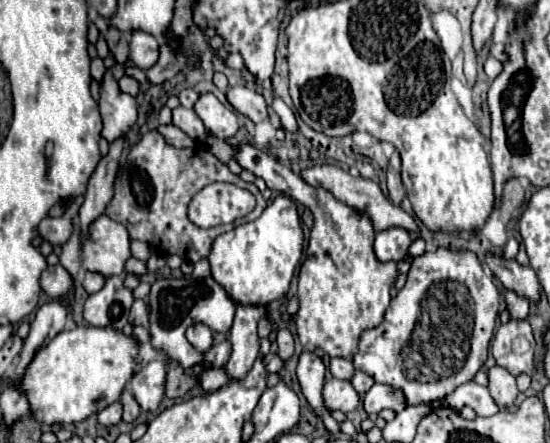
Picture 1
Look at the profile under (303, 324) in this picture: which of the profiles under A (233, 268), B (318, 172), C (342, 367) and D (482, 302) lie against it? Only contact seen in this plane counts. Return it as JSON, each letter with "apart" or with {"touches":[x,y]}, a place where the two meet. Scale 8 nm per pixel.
{"A":{"touches":[289,196]},"B":{"touches":[338,200]},"C":{"touches":[342,356]},"D":{"touches":[371,328]}}

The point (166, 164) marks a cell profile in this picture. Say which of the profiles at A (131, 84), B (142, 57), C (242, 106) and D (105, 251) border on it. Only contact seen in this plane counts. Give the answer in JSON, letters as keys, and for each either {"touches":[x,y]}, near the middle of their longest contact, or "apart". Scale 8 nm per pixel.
{"A":"apart","B":"apart","C":"apart","D":{"touches":[120,224]}}

